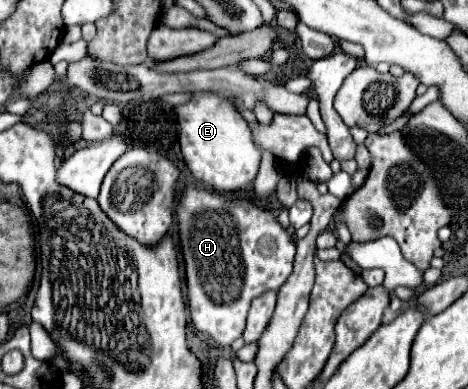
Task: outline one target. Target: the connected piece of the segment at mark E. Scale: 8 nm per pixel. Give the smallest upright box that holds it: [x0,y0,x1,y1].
[174,92,260,192]

